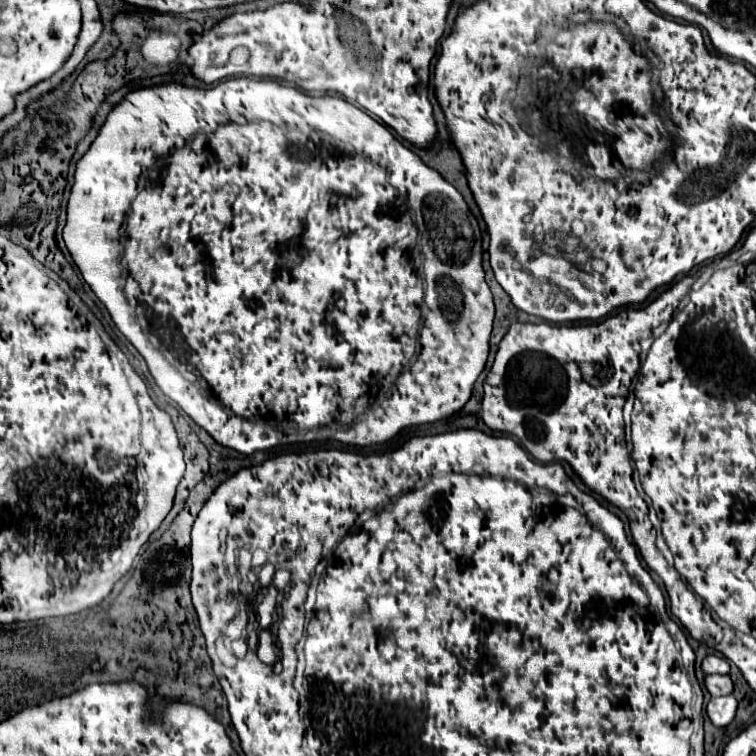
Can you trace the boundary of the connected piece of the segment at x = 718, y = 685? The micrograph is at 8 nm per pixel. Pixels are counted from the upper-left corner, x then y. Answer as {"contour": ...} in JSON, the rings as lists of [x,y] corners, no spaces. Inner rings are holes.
{"contour":[[[705,676],[705,686],[711,696],[727,696],[733,692],[733,682],[729,676]]]}

